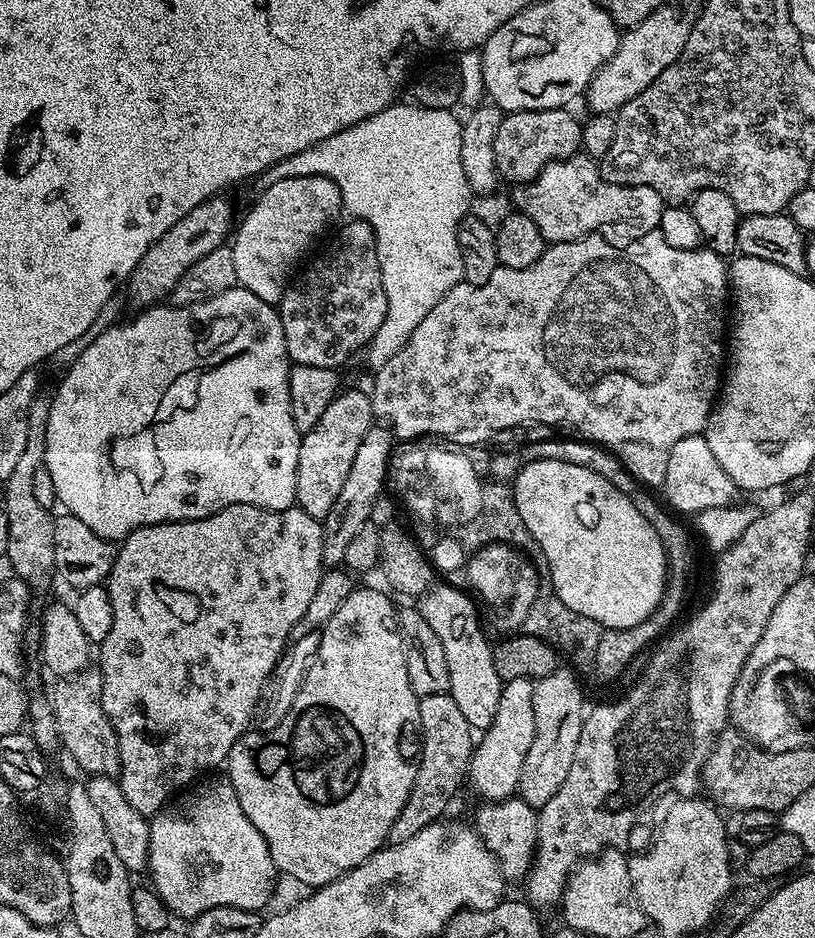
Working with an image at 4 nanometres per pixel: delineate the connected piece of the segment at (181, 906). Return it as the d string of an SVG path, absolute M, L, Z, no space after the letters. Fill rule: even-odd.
M221 782L195 788L151 817L146 869L147 875L152 875L151 887L166 902L169 912L185 918L218 906L252 908L252 900L270 899L278 873L262 834L246 818L234 786Z

